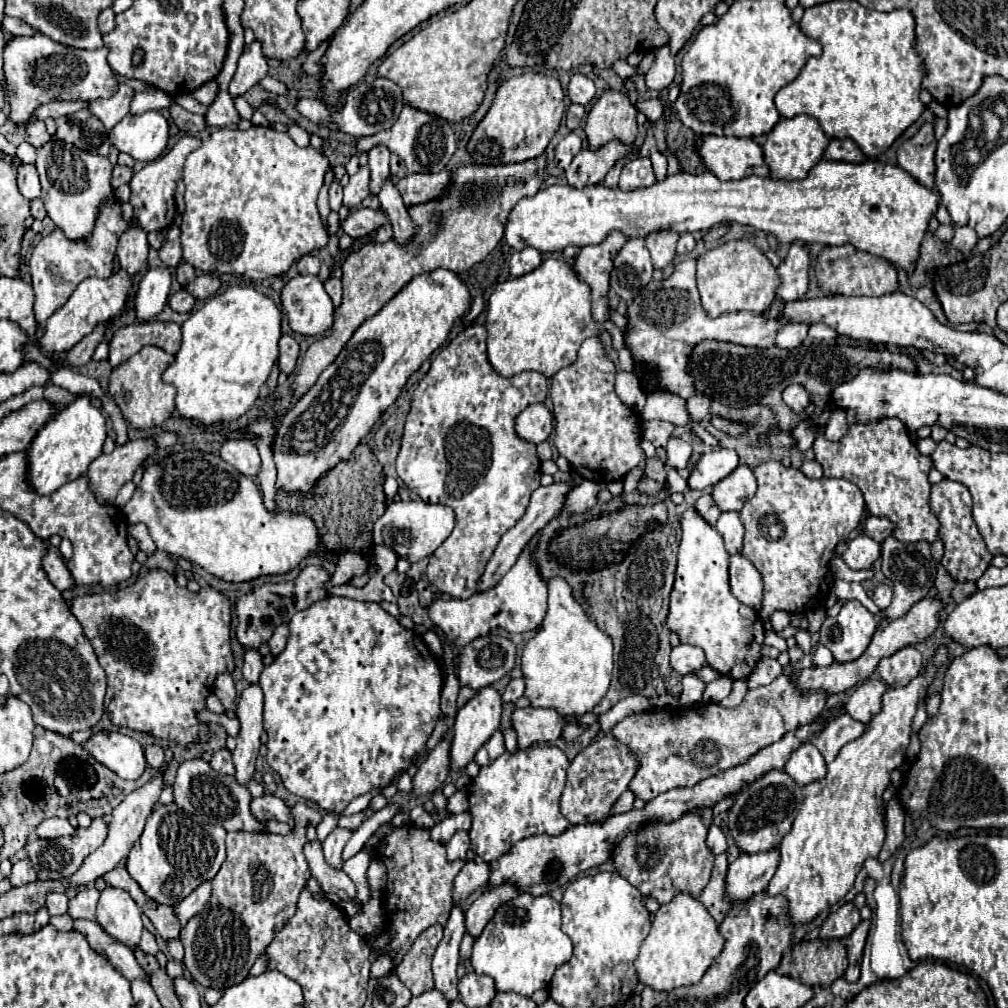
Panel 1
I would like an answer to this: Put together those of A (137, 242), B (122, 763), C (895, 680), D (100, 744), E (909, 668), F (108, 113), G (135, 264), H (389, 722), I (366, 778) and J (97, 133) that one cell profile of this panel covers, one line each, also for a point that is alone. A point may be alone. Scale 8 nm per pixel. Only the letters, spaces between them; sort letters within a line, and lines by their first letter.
A G
B D
C E
F
H I
J

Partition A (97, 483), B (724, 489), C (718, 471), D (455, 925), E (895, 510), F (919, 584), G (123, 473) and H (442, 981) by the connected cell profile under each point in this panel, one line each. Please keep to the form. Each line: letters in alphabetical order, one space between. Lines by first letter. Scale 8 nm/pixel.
A G
B
C
D H
E
F

